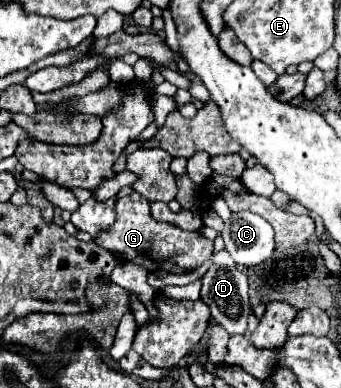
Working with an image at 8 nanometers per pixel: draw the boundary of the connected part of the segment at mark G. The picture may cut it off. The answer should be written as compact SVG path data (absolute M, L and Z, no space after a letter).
M132 192L118 198L116 202L116 222L97 235L93 241L104 250L120 256L124 262L146 268L148 272L170 272L170 274L190 274L202 262L212 258L214 242L208 240L202 232L188 232L170 222L158 222L150 214L150 202Z

